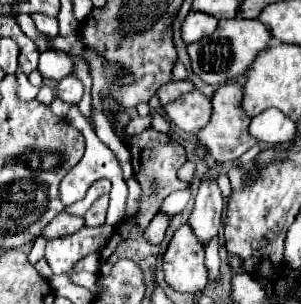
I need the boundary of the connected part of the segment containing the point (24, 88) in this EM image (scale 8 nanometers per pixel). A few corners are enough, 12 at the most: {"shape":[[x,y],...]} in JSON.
{"shape":[[17,72],[17,97],[31,101],[40,89],[29,83],[25,73]]}

